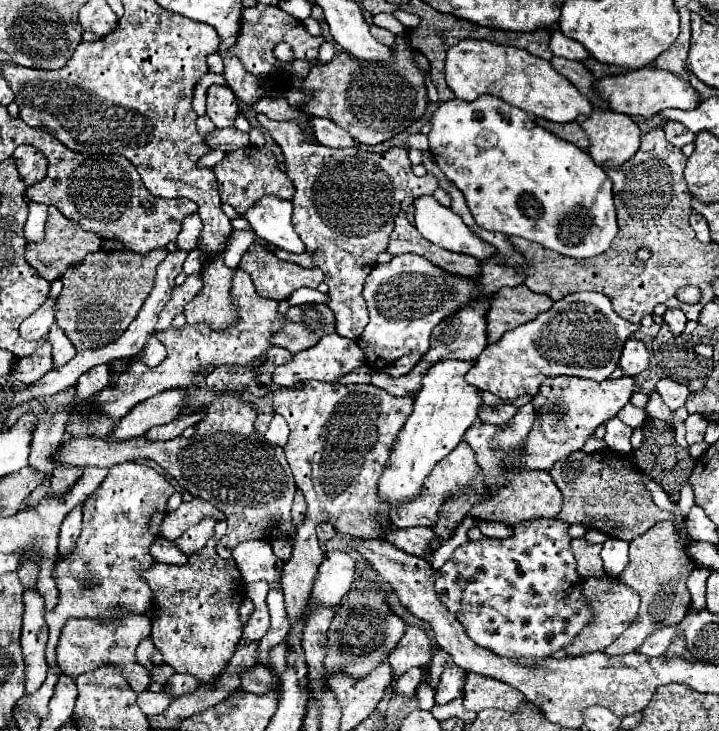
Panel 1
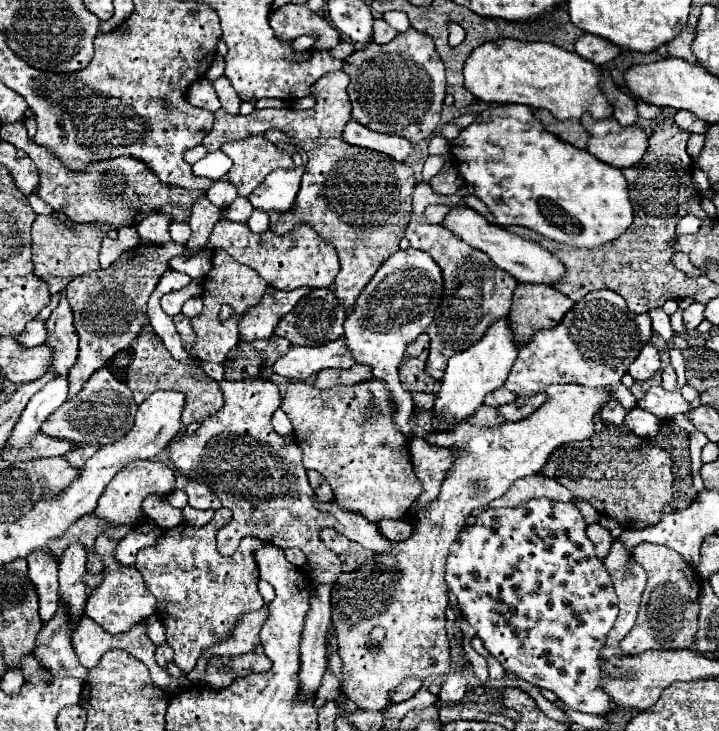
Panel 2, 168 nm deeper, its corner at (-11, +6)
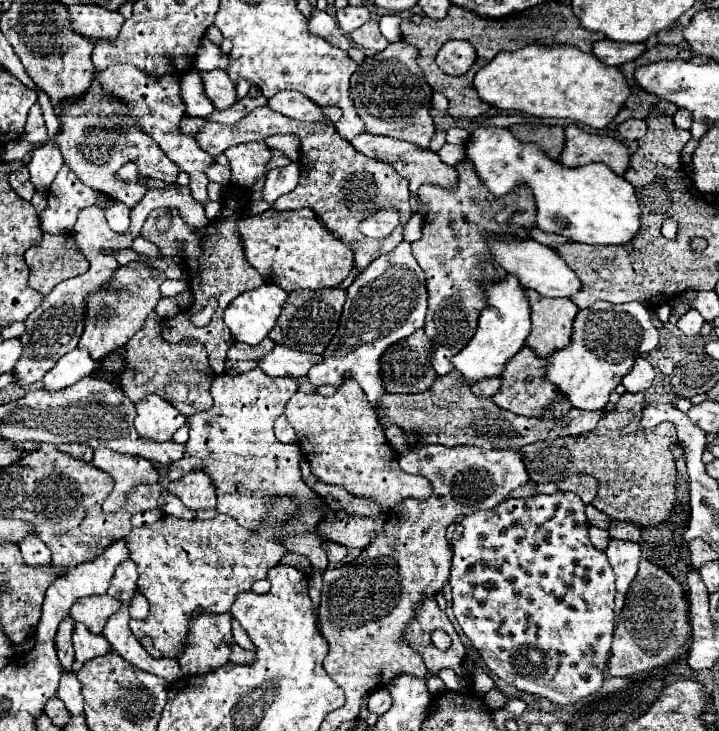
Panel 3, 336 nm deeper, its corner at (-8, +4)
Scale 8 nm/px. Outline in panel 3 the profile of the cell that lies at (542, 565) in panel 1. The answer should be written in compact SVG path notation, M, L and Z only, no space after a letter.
M557 493L557 495L533 495L527 499L509 499L509 503L501 503L487 511L477 511L467 515L461 523L455 525L451 535L453 545L453 559L451 559L451 589L453 589L453 613L457 623L461 625L463 633L471 639L475 649L479 651L485 665L499 675L509 685L517 687L519 691L533 693L539 697L549 699L557 705L573 705L583 697L593 695L603 687L605 681L605 667L609 659L609 647L613 637L613 607L615 607L615 575L605 557L605 553L597 551L587 535L587 519L585 519L585 503L579 495L573 493Z

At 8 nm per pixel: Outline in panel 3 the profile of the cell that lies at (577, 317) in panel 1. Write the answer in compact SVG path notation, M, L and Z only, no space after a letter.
M597 301L587 309L579 309L573 321L573 339L569 347L553 351L545 357L545 379L559 387L571 399L577 409L603 409L609 403L611 391L629 373L635 359L655 349L659 333L649 321L649 309L631 301L625 305L613 305L609 301Z

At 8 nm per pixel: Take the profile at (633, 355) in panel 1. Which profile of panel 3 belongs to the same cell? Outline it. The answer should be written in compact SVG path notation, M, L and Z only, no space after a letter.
M639 357L635 361L633 369L623 377L621 383L629 393L635 393L635 391L647 391L651 387L653 379L655 379L653 365L645 357Z

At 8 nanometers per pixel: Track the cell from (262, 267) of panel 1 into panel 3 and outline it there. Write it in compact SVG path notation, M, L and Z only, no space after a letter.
M311 209L297 211L265 211L255 217L237 219L239 237L245 257L255 267L265 283L279 285L291 293L297 289L327 289L337 287L353 269L353 253L329 229L321 227Z

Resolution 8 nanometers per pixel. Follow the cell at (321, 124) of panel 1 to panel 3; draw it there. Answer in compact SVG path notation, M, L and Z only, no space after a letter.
M361 133L357 137L351 139L351 145L361 151L363 155L371 157L371 159L377 159L377 161L383 161L383 163L389 163L401 177L405 177L409 181L409 189L411 193L417 193L417 189L421 185L439 185L439 187L447 187L447 189L453 189L459 181L459 175L457 175L457 169L451 167L451 165L445 165L437 153L429 151L429 149L423 149L423 147L417 147L413 143L407 143L407 141L401 141L401 139L393 139L393 137L381 137L381 135L371 135L371 133Z

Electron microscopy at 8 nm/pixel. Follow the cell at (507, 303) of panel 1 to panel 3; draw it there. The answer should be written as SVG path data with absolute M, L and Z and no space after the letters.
M525 291L531 305L531 333L525 341L539 357L565 347L571 339L571 323L577 315L577 305L571 299L541 297L535 291Z

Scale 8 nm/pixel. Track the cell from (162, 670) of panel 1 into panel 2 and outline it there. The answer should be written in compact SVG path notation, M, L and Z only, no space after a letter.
M166 643L158 645L158 647L156 647L156 663L158 663L160 667L166 667L170 661L172 661L172 649L168 649Z

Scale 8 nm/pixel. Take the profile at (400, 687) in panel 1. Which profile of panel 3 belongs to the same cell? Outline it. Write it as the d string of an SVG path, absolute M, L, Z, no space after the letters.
M377 689L369 695L367 699L367 707L377 713L377 715L383 715L387 709L389 709L389 691L387 689Z

